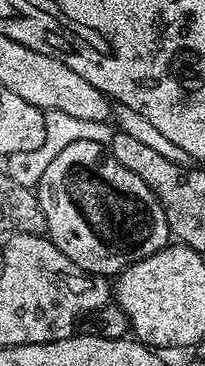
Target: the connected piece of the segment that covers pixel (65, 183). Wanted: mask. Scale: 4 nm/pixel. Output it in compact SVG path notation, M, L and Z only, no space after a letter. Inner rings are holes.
M81 139L81 143L69 143L53 163L41 175L37 186L39 206L45 215L46 236L77 267L97 277L114 278L135 261L145 259L161 251L172 240L171 228L165 219L161 203L133 171L129 171L101 143Z

